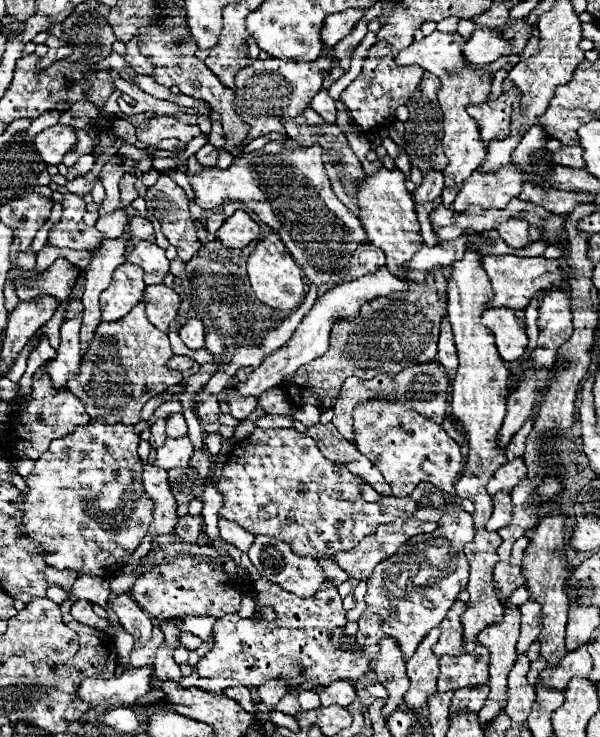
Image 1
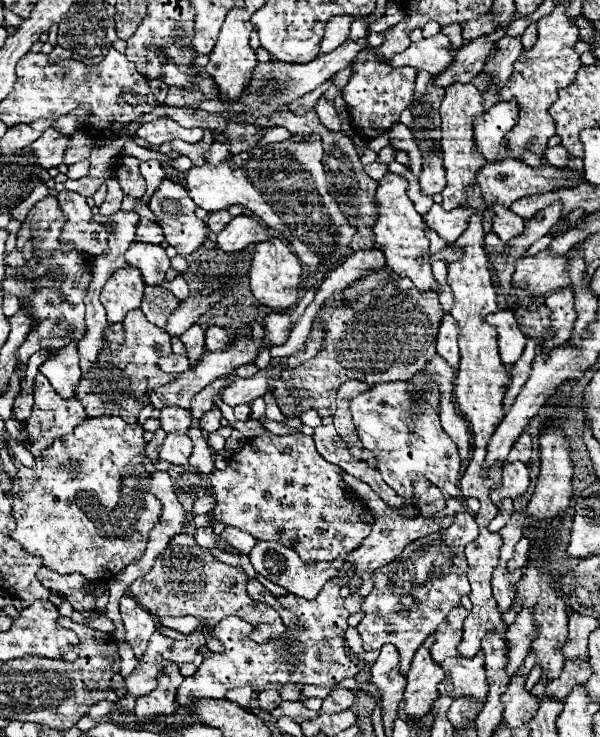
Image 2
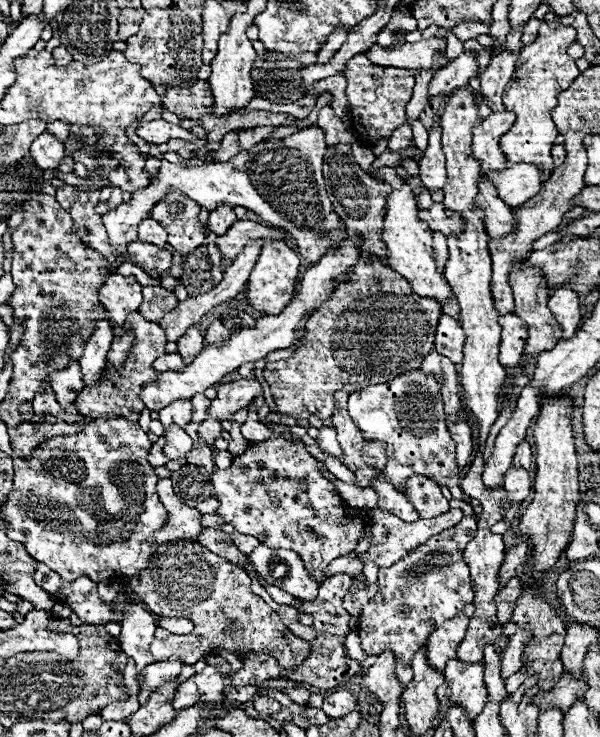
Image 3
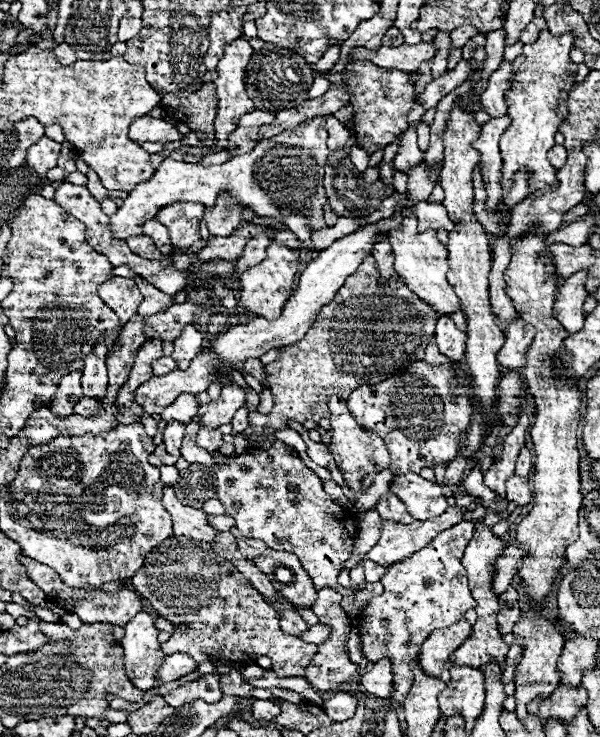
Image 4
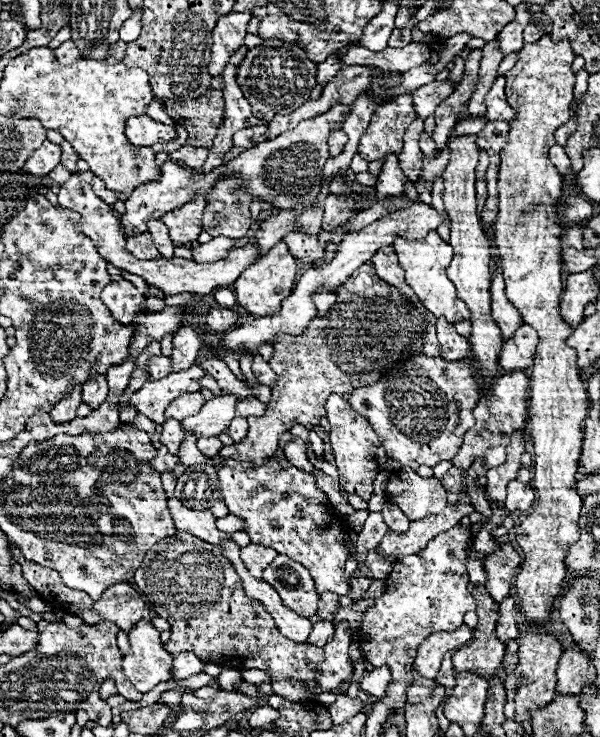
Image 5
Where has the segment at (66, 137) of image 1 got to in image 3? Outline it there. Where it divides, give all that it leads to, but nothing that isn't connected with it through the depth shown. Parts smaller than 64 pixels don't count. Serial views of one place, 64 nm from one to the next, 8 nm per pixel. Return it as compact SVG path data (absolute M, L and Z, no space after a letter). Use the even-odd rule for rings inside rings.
M40 134L30 148L30 158L38 170L54 170L58 168L60 160L64 158L64 144L58 142L52 134Z

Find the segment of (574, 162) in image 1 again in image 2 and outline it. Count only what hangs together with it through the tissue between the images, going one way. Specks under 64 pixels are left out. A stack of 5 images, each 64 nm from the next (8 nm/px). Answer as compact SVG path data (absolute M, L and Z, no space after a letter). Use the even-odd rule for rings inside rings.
M562 146L548 148L548 150L546 150L546 160L548 160L548 164L552 164L552 166L556 166L556 168L562 168L562 166L568 164L568 152L566 152L566 148L562 148Z

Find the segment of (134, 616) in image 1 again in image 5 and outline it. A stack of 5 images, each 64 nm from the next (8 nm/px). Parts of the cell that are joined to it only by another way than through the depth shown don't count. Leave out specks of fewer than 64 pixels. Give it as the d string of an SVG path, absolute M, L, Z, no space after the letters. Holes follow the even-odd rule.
M138 622L130 634L130 652L124 656L124 672L130 678L130 682L136 686L140 692L152 692L158 684L162 682L172 682L172 654L168 654L160 642L160 632L148 624L148 622Z

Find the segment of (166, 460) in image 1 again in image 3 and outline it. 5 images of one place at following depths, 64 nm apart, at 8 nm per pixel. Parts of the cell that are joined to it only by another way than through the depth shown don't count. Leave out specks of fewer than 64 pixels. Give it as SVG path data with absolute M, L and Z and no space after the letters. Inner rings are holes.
M170 426L164 434L166 438L166 446L164 446L164 454L170 458L170 460L176 460L176 458L184 458L188 450L192 450L192 438L180 428L180 426Z

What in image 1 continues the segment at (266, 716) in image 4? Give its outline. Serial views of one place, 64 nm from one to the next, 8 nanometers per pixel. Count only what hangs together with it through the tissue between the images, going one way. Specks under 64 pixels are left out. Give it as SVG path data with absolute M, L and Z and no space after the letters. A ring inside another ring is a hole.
M266 680L264 686L258 688L258 694L260 694L260 702L272 710L272 706L276 706L282 696L286 694L286 682L284 680Z

